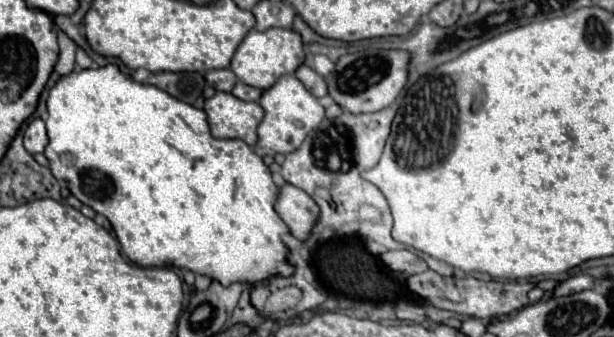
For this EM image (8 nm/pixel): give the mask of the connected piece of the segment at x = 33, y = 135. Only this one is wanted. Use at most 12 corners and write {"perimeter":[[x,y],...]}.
{"perimeter":[[30,121],[24,149],[34,155],[48,145],[44,121]]}

